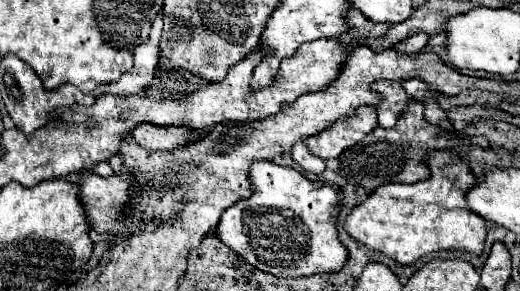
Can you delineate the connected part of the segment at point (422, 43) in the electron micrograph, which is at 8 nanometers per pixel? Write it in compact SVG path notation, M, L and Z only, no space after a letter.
M419 32L419 34L413 34L413 36L397 42L393 48L403 52L403 54L417 54L417 52L421 52L427 46L427 40L429 40L429 36Z

